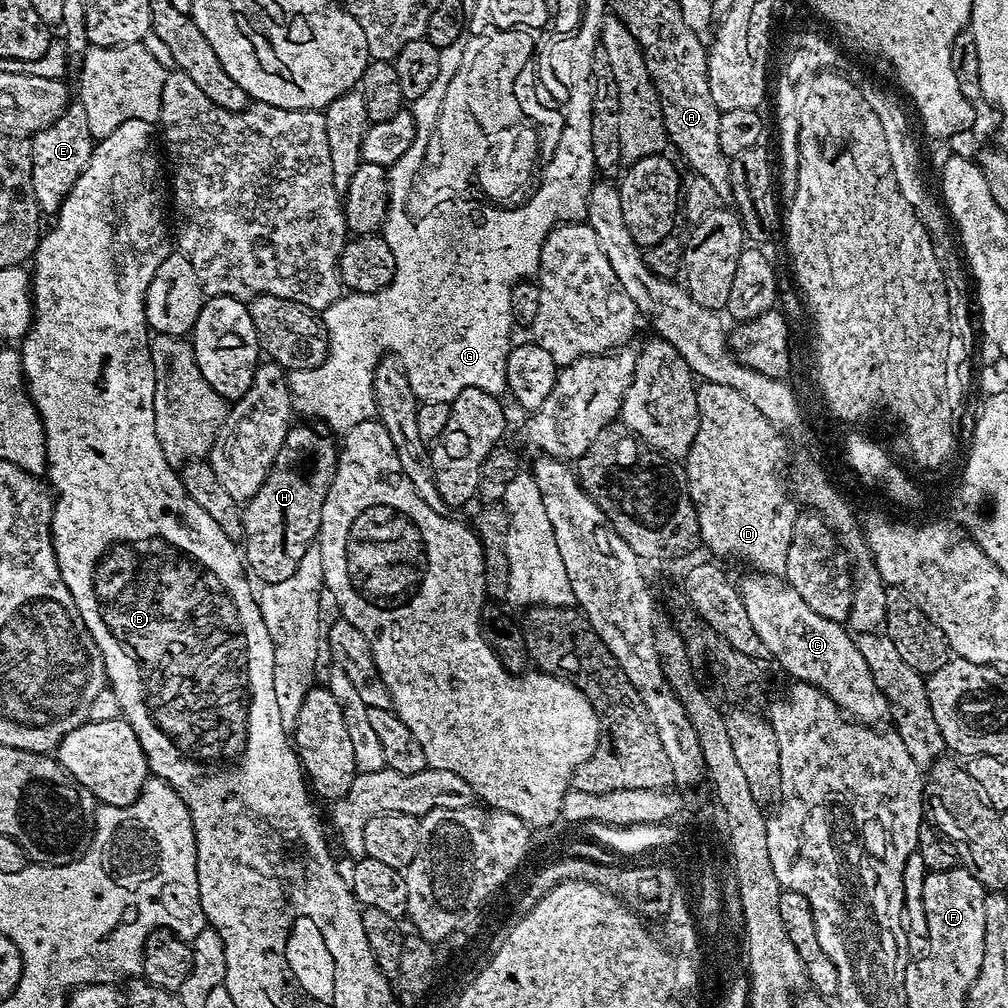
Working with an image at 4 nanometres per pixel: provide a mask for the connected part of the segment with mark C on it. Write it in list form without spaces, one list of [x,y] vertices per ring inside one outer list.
[[[756,579],[760,580],[739,581],[738,589],[747,617],[773,661],[780,663],[793,676],[793,681],[812,684],[831,700],[877,700],[877,704],[861,706],[859,719],[872,726],[879,725],[879,720],[889,715],[888,702],[882,690],[878,690],[870,666],[866,666],[866,658],[858,654],[849,629],[843,623],[836,623],[810,610],[798,591],[783,579]]]

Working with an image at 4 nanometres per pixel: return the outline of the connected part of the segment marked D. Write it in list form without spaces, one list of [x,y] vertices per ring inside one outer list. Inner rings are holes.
[[[724,386],[720,388],[720,392],[716,392],[716,388],[706,388],[704,392],[696,389],[696,405],[698,408],[704,408],[704,424],[698,422],[698,433],[694,434],[694,442],[688,448],[688,455],[683,457],[682,467],[684,473],[688,476],[688,496],[692,500],[692,504],[696,508],[696,517],[698,518],[698,526],[700,527],[700,539],[703,547],[708,547],[716,556],[733,556],[736,560],[745,560],[752,568],[757,568],[760,574],[780,574],[784,571],[784,559],[790,550],[790,538],[792,537],[792,527],[798,515],[797,505],[793,498],[786,491],[785,485],[780,485],[776,481],[776,460],[786,454],[786,440],[782,437],[778,440],[772,440],[772,429],[776,426],[770,421],[764,424],[764,419],[760,420],[760,416],[756,416],[758,407],[748,408],[748,404],[744,404],[744,399],[740,400],[740,395],[736,396],[737,390],[728,392],[730,387]]]

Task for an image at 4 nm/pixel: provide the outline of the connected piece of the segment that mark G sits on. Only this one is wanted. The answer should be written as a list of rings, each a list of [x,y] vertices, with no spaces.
[[[557,139],[555,141],[553,157],[543,165],[544,174],[538,180],[538,182],[544,185],[544,188],[541,188],[537,183],[532,192],[533,196],[525,204],[518,205],[517,208],[506,208],[510,206],[480,206],[480,220],[464,220],[464,216],[460,216],[460,212],[456,212],[456,216],[448,216],[448,220],[426,220],[423,216],[419,218],[410,216],[407,220],[400,220],[400,212],[396,212],[396,208],[388,208],[388,218],[382,235],[384,240],[392,240],[392,244],[396,244],[394,278],[382,290],[367,294],[352,294],[347,297],[349,300],[347,298],[335,300],[329,308],[324,309],[322,319],[324,328],[328,332],[329,353],[327,358],[322,362],[322,366],[302,368],[293,371],[288,377],[288,390],[292,393],[292,398],[299,415],[301,412],[304,416],[317,416],[322,423],[329,424],[329,426],[324,426],[327,426],[329,429],[340,428],[339,430],[347,430],[358,426],[358,422],[373,419],[376,412],[376,389],[374,385],[376,383],[378,365],[381,363],[379,360],[383,358],[384,352],[393,352],[393,357],[397,361],[408,360],[408,368],[403,372],[403,375],[406,377],[408,385],[412,387],[413,397],[419,398],[421,401],[446,400],[450,402],[458,393],[467,388],[481,388],[483,392],[489,392],[490,395],[499,397],[501,395],[500,391],[503,393],[507,389],[507,356],[510,345],[514,340],[511,336],[511,332],[514,331],[514,325],[512,322],[512,311],[510,310],[512,287],[535,277],[539,273],[542,242],[550,235],[556,225],[583,221],[587,214],[588,195],[585,192],[570,192],[569,152],[570,144],[561,144]]]

